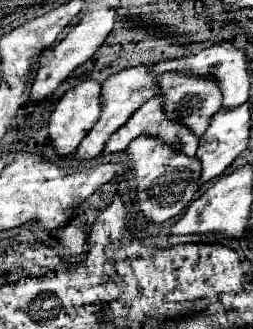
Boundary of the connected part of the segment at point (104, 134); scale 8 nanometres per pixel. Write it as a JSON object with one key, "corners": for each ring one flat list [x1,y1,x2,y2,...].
{"corners":[[137,66,137,68,129,68,129,70,123,70,111,78,107,78,103,82,103,88,101,88,101,116,97,120,97,124,93,126,93,130,83,138,83,142,79,144,77,152,75,152,75,160,79,162,87,162,95,156,99,156,105,148,105,142,109,140,109,136,119,130,139,108,141,104,145,104,151,96,157,94,159,88,155,88,155,78,149,76,149,68,147,66]]}

